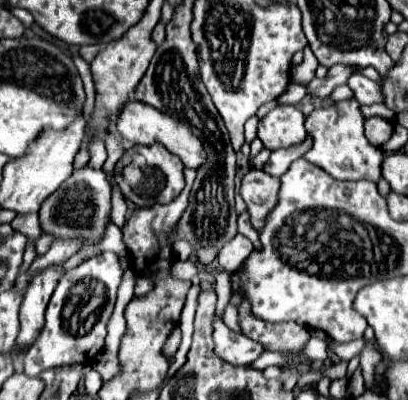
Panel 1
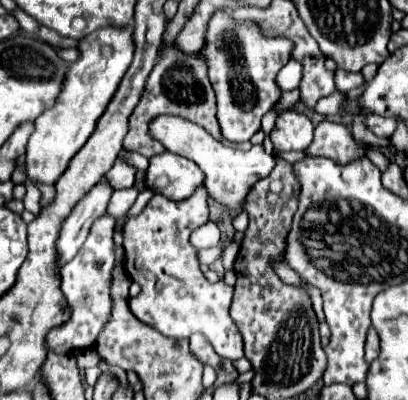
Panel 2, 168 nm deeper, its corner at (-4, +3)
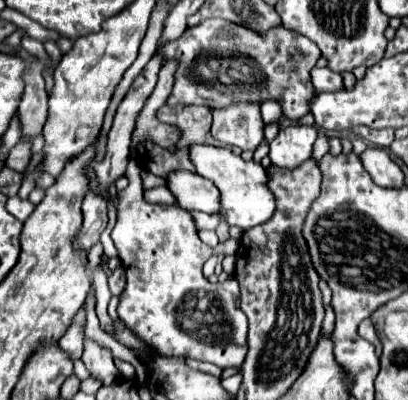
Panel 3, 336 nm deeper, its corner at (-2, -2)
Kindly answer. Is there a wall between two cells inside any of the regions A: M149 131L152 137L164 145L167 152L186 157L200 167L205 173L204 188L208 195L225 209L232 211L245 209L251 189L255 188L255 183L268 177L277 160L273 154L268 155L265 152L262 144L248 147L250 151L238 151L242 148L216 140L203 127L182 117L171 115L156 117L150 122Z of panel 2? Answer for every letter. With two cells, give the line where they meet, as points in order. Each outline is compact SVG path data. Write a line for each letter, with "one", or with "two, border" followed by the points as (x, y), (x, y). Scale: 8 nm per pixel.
A: one

